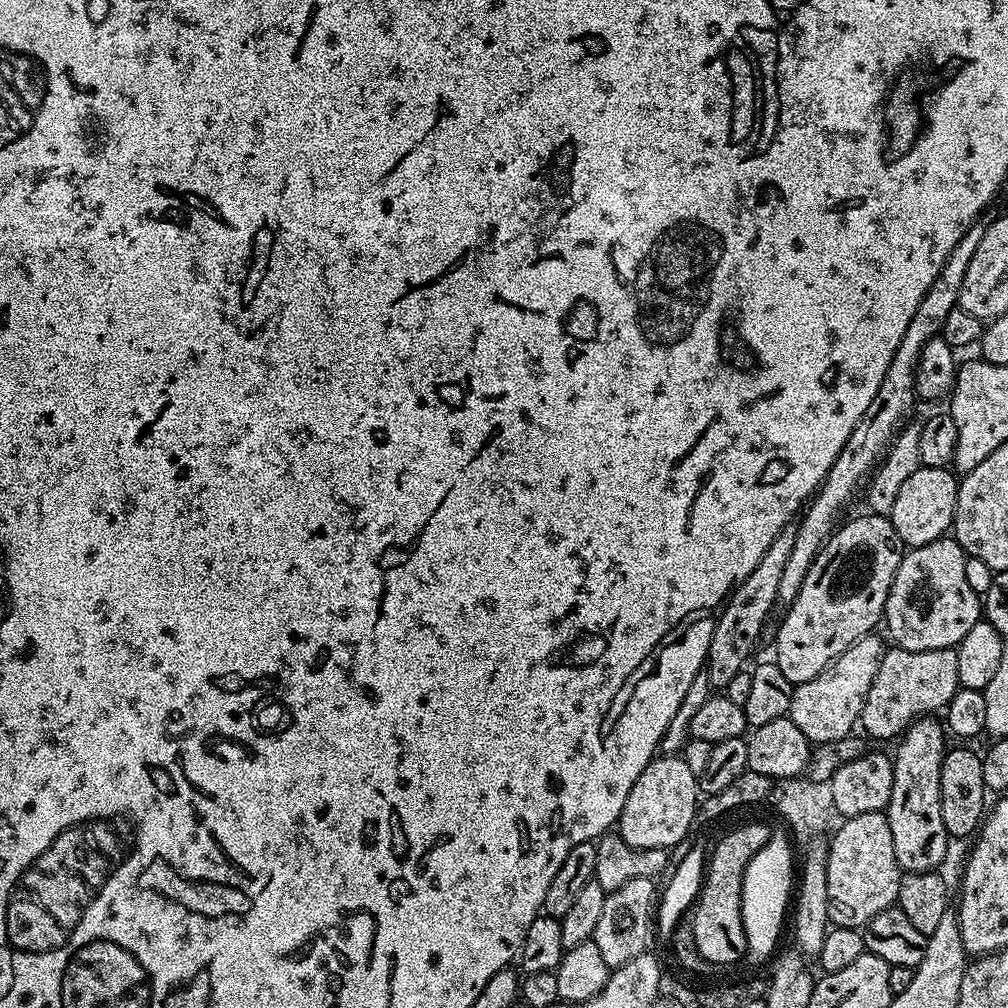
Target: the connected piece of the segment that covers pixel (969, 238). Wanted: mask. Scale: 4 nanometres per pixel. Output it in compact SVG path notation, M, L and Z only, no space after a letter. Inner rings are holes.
M983 223L972 224L970 230L966 230L966 234L954 246L954 250L950 250L942 270L938 270L938 278L934 278L934 286L930 286L930 290L926 290L926 298L918 302L918 310L914 310L914 318L910 318L910 326L906 326L906 334L902 334L902 342L898 342L898 350L878 386L878 394L874 394L874 402L866 406L866 414L862 414L858 426L854 426L854 434L850 434L846 446L842 446L842 454L838 454L834 466L830 466L828 476L807 505L803 513L805 516L796 528L794 550L790 552L790 559L786 562L786 570L782 570L782 582L778 586L778 600L781 605L791 604L792 599L800 593L806 574L816 560L816 556L824 549L833 532L845 519L844 511L847 510L848 503L859 492L861 495L862 489L880 467L902 425L912 416L910 415L912 407L915 406L916 400L918 401L916 363L922 354L922 346L926 346L930 338L941 335L943 326L946 325L946 318L959 305L962 278L966 278L970 258L974 258L974 250L978 250L978 242L982 242L984 230Z

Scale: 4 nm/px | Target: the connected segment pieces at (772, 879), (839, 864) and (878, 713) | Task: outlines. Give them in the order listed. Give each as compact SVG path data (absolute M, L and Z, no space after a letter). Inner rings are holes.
M773 829L771 838L762 850L750 860L743 876L743 930L746 932L747 950L745 961L762 964L775 953L775 946L782 932L786 908L790 906L794 888L794 860L789 833L783 829ZM774 950L774 951L773 951Z
M884 812L849 816L843 823L828 844L826 866L828 919L837 928L863 929L872 921L874 914L882 914L882 910L893 907L899 901L902 869L894 854L894 834L890 834L890 822Z
M889 647L878 666L878 674L874 674L870 694L866 694L866 702L860 711L859 727L864 727L863 731L873 741L895 741L913 720L921 719L925 714L936 714L939 708L940 711L947 709L959 687L956 648L919 652Z

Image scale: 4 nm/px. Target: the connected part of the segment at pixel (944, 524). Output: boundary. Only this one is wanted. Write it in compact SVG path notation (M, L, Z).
M921 466L902 482L894 508L890 515L900 543L908 548L926 546L926 542L940 539L951 529L956 513L956 495L960 489L958 476L948 468L925 468Z

